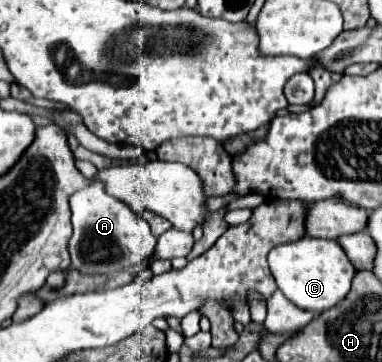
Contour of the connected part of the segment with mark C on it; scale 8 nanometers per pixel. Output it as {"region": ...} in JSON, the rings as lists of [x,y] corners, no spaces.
{"region":[[[302,237],[296,243],[284,243],[274,247],[268,253],[268,263],[276,285],[286,295],[286,299],[300,309],[316,313],[322,313],[342,301],[350,291],[350,283],[356,273],[354,265],[350,265],[344,249],[340,249],[336,241],[312,237]]]}

